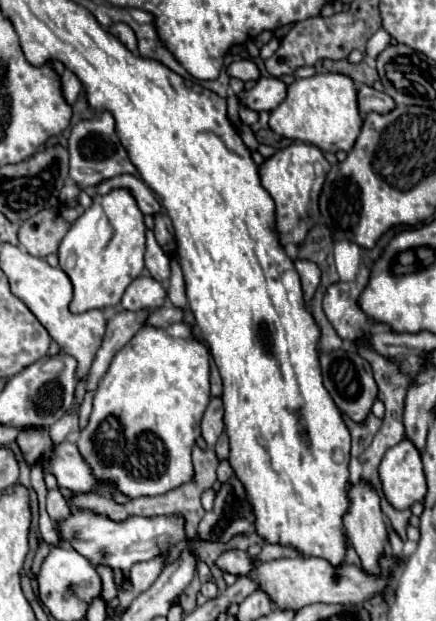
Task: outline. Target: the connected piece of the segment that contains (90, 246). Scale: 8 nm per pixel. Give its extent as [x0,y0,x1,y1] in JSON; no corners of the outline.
[58,189,144,313]

